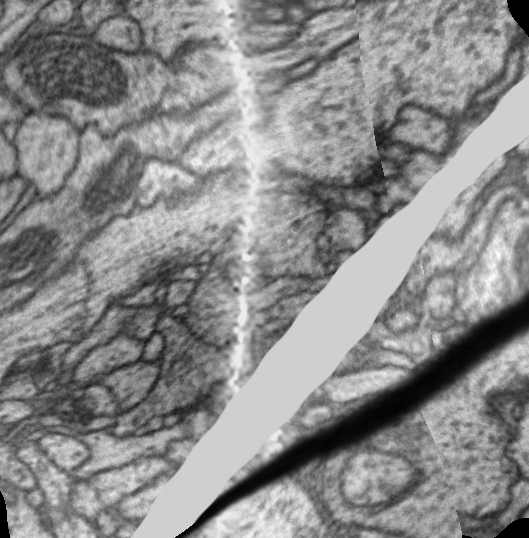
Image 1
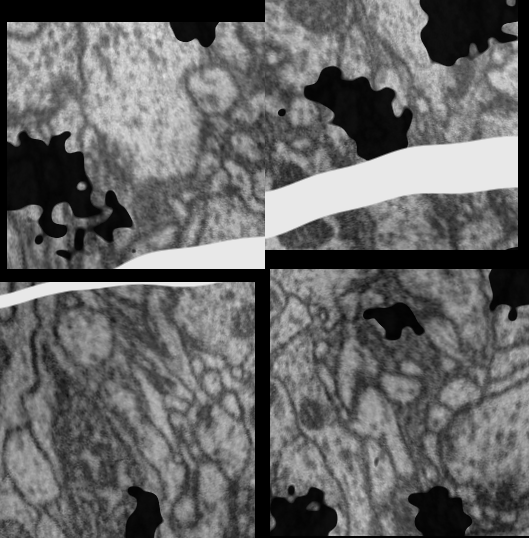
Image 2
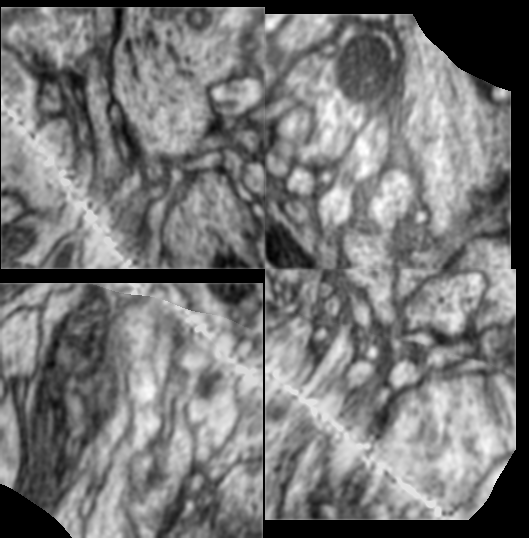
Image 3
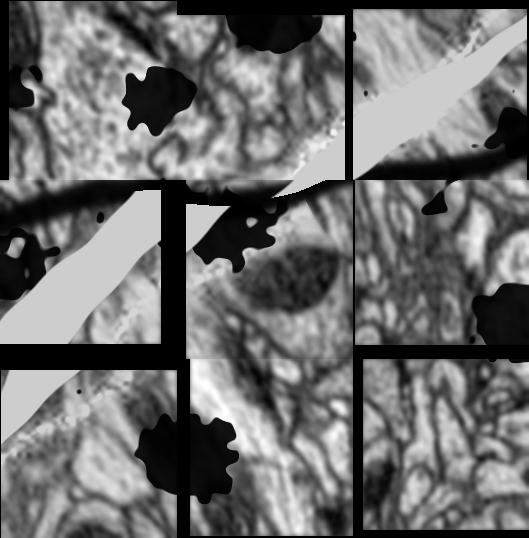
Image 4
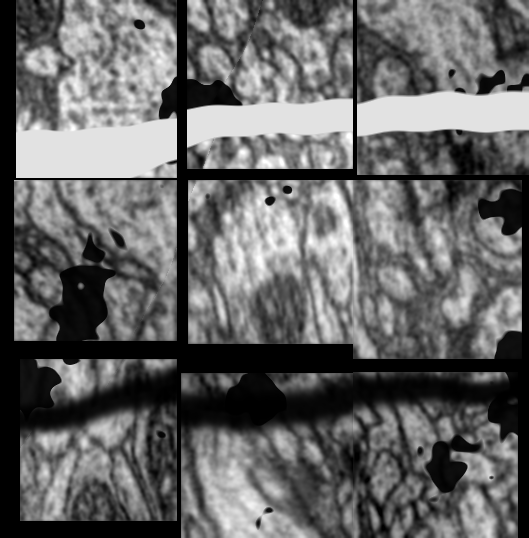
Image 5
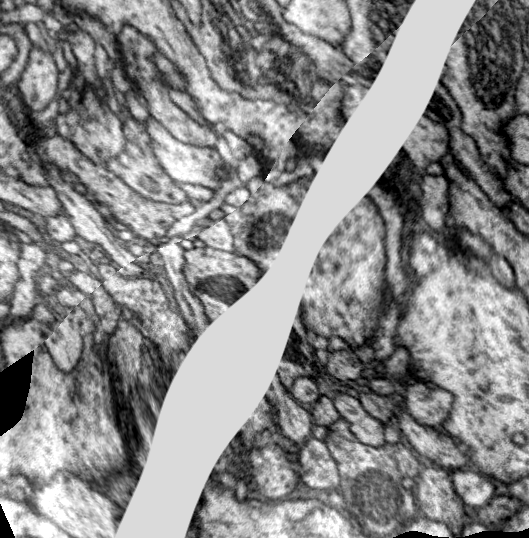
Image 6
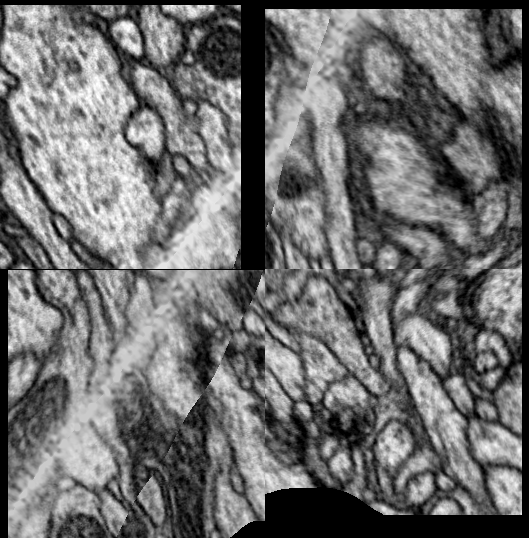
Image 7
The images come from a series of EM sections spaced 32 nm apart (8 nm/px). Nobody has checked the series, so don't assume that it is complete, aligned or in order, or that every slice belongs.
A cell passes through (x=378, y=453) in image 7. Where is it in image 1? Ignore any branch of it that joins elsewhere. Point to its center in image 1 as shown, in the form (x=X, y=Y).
(x=65, y=452)

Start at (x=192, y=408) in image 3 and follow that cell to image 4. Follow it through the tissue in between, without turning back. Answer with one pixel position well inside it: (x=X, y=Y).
(x=336, y=440)

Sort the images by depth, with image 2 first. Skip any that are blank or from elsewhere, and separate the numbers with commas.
2, 3, 6, 7, 5, 4, 1

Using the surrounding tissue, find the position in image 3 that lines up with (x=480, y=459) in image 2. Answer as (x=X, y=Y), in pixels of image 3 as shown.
(x=409, y=452)

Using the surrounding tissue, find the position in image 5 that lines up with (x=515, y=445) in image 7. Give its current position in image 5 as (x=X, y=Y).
(x=484, y=465)

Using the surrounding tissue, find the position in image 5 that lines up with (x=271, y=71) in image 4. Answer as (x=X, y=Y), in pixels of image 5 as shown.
(x=325, y=49)

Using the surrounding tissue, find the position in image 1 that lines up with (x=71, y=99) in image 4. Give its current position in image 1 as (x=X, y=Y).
(x=436, y=0)

